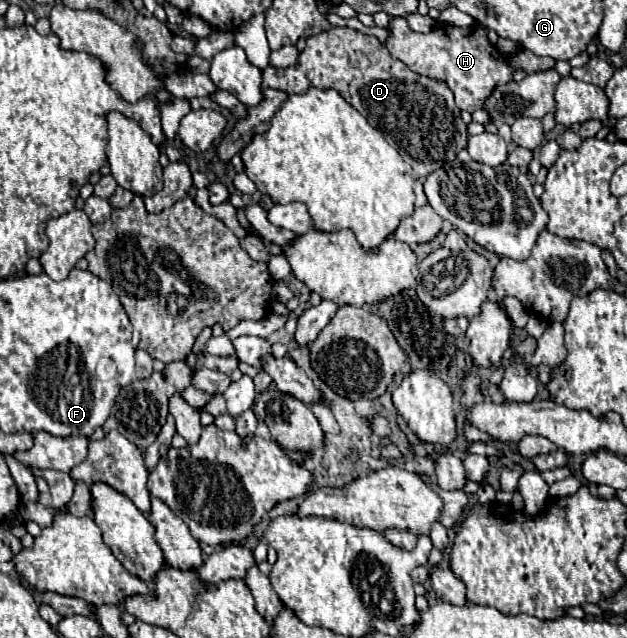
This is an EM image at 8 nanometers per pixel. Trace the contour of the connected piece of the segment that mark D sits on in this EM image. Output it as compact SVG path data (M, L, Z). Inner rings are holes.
M333 27L329 31L308 37L297 64L286 69L266 67L262 71L262 87L302 94L308 87L334 89L358 109L358 113L378 129L386 141L412 165L414 177L424 179L432 171L454 161L456 153L468 145L468 131L456 109L454 93L444 85L418 73L412 73L402 61L392 59L388 49L374 37L350 27ZM438 105L438 137L434 135L434 107Z

